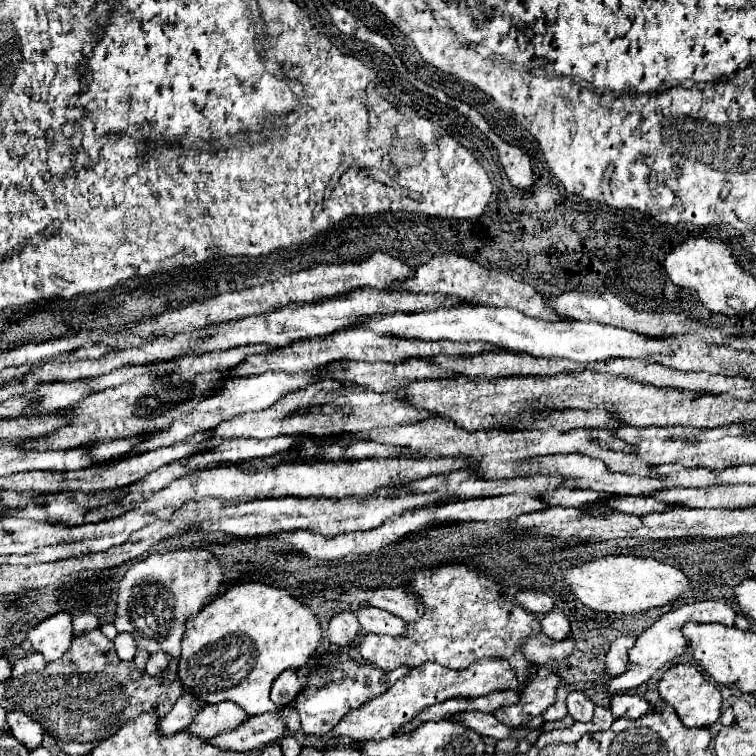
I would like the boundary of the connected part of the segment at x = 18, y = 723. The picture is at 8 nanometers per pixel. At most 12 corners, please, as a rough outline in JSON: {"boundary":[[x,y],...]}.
{"boundary":[[22,711],[8,713],[10,733],[28,751],[44,729]]}

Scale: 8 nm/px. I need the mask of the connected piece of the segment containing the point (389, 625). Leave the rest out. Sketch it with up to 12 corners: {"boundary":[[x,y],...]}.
{"boundary":[[378,607],[354,613],[366,633],[404,635],[406,623]]}

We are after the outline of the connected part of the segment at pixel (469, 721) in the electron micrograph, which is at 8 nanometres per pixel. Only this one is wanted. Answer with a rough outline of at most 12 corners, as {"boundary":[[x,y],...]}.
{"boundary":[[458,713],[458,721],[478,735],[508,739],[512,727],[492,713]]}

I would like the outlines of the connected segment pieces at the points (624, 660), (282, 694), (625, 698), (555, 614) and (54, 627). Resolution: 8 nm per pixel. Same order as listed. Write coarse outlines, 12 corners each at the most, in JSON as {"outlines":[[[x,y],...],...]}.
{"outlines":[[[618,637],[606,655],[608,673],[628,669],[636,637]],[[284,671],[274,681],[270,699],[288,705],[302,689],[294,671]],[[618,693],[610,705],[616,719],[638,719],[650,705],[630,693]],[[560,609],[542,615],[542,631],[554,641],[570,633]],[[56,613],[28,631],[32,647],[56,661],[74,639],[72,617]]]}

